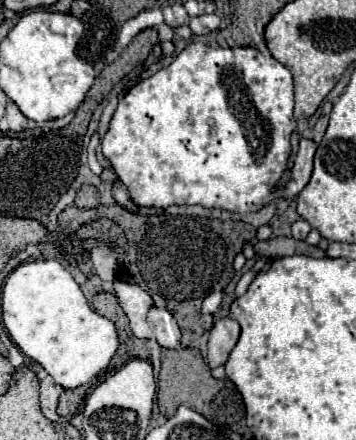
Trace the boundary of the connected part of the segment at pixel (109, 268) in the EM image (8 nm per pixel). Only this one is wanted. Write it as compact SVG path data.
M96 246L92 250L92 262L96 268L96 274L102 280L114 280L114 256L112 256L112 248L110 246Z

